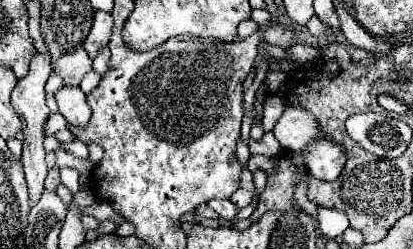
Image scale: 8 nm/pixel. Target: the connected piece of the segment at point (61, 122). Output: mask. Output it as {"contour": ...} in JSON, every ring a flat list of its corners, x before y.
{"contour":[[49,113,47,127,45,127,45,137,51,137,51,135,55,135,57,131,61,131,65,127,67,127,67,121,63,119,61,113]]}

